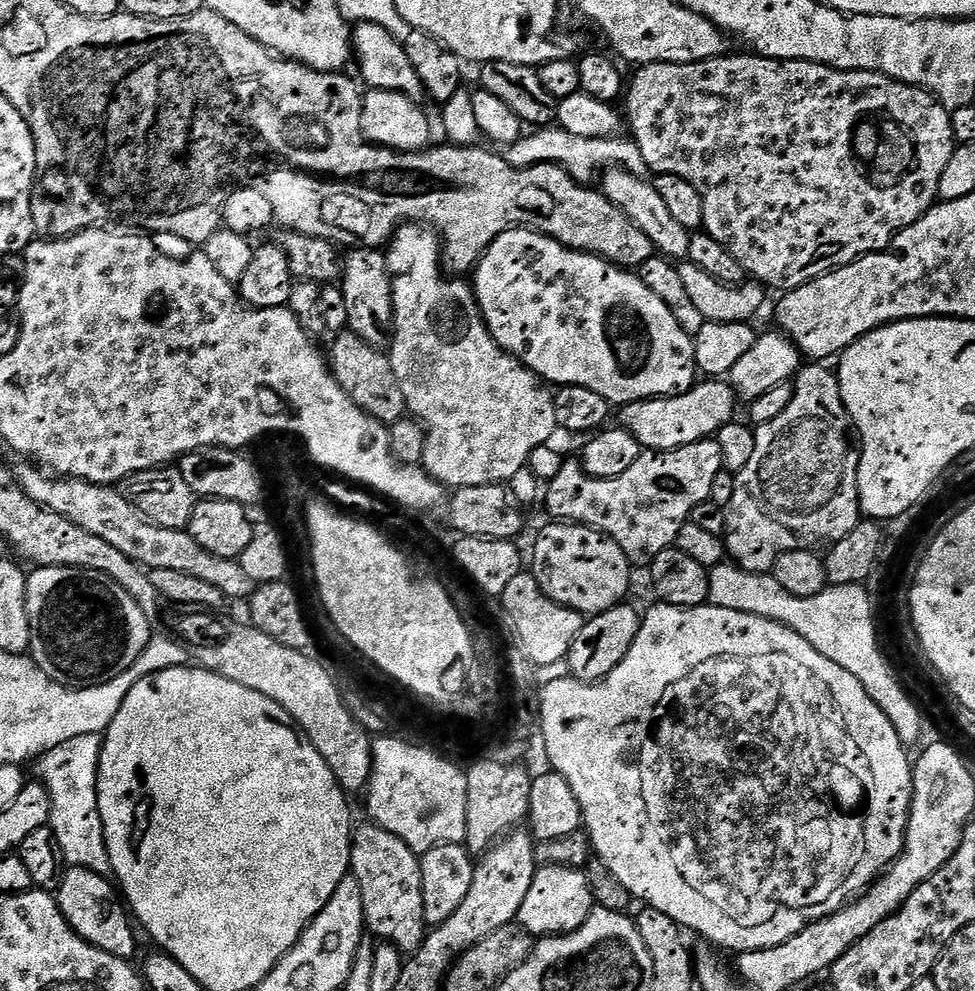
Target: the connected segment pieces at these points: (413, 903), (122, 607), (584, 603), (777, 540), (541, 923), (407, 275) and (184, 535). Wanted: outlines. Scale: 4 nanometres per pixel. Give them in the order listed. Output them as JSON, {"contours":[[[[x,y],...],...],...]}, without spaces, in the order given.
{"contours":[[[[365,822],[352,833],[351,875],[362,886],[362,906],[367,931],[377,941],[396,945],[401,953],[411,954],[426,935],[422,906],[420,856],[398,834]]],[[[36,566],[31,571],[27,573],[26,610],[32,639],[38,648],[40,644],[42,671],[53,678],[91,686],[110,682],[110,678],[134,666],[154,629],[138,602],[114,578],[85,568],[62,566]]],[[[548,522],[548,525],[536,536],[536,545],[532,548],[530,571],[536,577],[538,586],[554,602],[585,614],[595,614],[610,610],[627,597],[624,595],[632,584],[634,568],[629,564],[622,546],[618,546],[618,542],[611,540],[605,532],[588,528],[585,524]]],[[[808,362],[801,367],[800,371],[794,377],[792,384],[792,397],[790,406],[774,418],[774,422],[766,422],[756,428],[756,441],[754,442],[754,455],[750,457],[750,462],[741,472],[735,473],[736,485],[734,486],[734,498],[730,498],[727,508],[723,509],[724,528],[722,535],[726,545],[726,552],[729,557],[739,567],[746,572],[771,573],[774,562],[783,552],[798,550],[799,548],[815,549],[815,544],[831,545],[833,542],[846,538],[850,530],[854,530],[862,523],[862,513],[860,510],[860,495],[858,494],[858,466],[860,465],[860,449],[857,441],[854,439],[854,425],[852,419],[848,416],[846,406],[842,402],[840,393],[840,378],[835,371],[832,372],[820,362]]],[[[564,864],[537,867],[534,882],[530,882],[530,890],[522,901],[522,910],[518,910],[516,915],[520,927],[525,928],[533,938],[561,936],[564,932],[578,930],[578,926],[586,922],[594,907],[588,874],[587,871],[568,868]]],[[[405,222],[399,225],[392,233],[392,239],[386,248],[386,255],[388,257],[388,273],[392,276],[393,333],[390,359],[394,375],[401,384],[402,394],[405,395],[407,411],[427,428],[427,444],[422,461],[424,471],[432,479],[452,490],[466,486],[486,486],[487,484],[504,484],[512,481],[514,474],[518,474],[518,470],[526,467],[530,454],[535,448],[549,443],[552,440],[551,436],[557,435],[558,429],[552,401],[553,393],[550,391],[549,385],[516,357],[511,356],[506,350],[502,350],[498,346],[498,342],[494,342],[494,338],[484,324],[480,308],[476,304],[476,294],[472,291],[471,283],[464,278],[445,278],[442,275],[442,241],[435,228],[423,222]]],[[[28,467],[32,468],[19,469],[18,479],[26,494],[34,498],[34,502],[50,509],[54,514],[62,514],[62,518],[74,522],[74,526],[82,526],[82,530],[98,534],[98,538],[110,542],[110,546],[118,546],[118,550],[122,550],[122,554],[126,554],[131,560],[138,561],[149,570],[154,568],[182,570],[182,574],[194,574],[194,578],[202,578],[202,582],[218,586],[218,590],[222,590],[222,594],[229,601],[240,599],[243,601],[251,597],[254,585],[250,578],[246,578],[246,570],[242,570],[239,560],[218,558],[218,554],[202,550],[202,546],[194,542],[194,538],[187,530],[163,528],[153,524],[124,497],[123,491],[107,484],[91,484],[85,480],[71,478],[53,478],[39,467]]]]}

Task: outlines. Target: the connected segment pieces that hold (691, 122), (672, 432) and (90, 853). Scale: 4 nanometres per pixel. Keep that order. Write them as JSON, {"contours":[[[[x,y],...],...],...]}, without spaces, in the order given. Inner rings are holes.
{"contours":[[[[751,54],[752,56],[732,55],[715,56],[712,60],[699,60],[689,64],[646,64],[637,67],[635,69],[636,77],[633,80],[631,77],[630,83],[626,88],[626,100],[628,96],[628,116],[626,112],[626,120],[627,123],[628,120],[632,123],[632,133],[630,133],[630,136],[638,146],[643,167],[645,169],[647,167],[653,168],[653,173],[656,174],[669,172],[678,178],[686,178],[686,182],[690,182],[698,190],[698,194],[702,198],[702,206],[704,207],[703,231],[714,237],[722,246],[726,246],[726,250],[730,250],[730,254],[734,254],[734,258],[738,258],[738,262],[744,267],[745,273],[753,281],[759,282],[769,289],[780,288],[779,290],[787,290],[797,288],[806,282],[810,282],[816,276],[824,276],[828,272],[834,271],[835,268],[841,268],[850,262],[859,260],[861,256],[868,256],[872,252],[883,252],[891,245],[893,238],[902,229],[909,228],[914,222],[918,222],[928,213],[928,209],[937,203],[940,195],[940,183],[942,182],[942,170],[946,170],[946,162],[950,162],[950,158],[958,145],[954,138],[954,130],[952,129],[952,113],[949,109],[942,107],[939,100],[932,93],[925,92],[923,88],[914,84],[904,84],[901,80],[891,80],[891,78],[884,76],[881,72],[847,72],[846,70],[831,68],[825,64],[815,64],[805,60],[772,60],[769,56],[761,56],[759,54]]],[[[716,378],[703,382],[693,384],[689,392],[679,392],[677,396],[657,396],[654,400],[636,400],[623,405],[619,409],[619,427],[634,434],[641,449],[653,452],[669,452],[715,437],[719,428],[733,419],[735,412],[732,411],[738,407],[738,401],[727,383]]],[[[78,734],[78,738],[70,738],[62,742],[62,746],[54,746],[54,750],[39,757],[39,783],[45,784],[52,799],[52,818],[50,827],[54,834],[58,834],[58,842],[62,845],[65,865],[74,868],[91,868],[101,874],[111,873],[112,863],[106,850],[106,838],[102,826],[102,814],[98,814],[98,766],[104,745],[104,736],[101,734]]]]}

